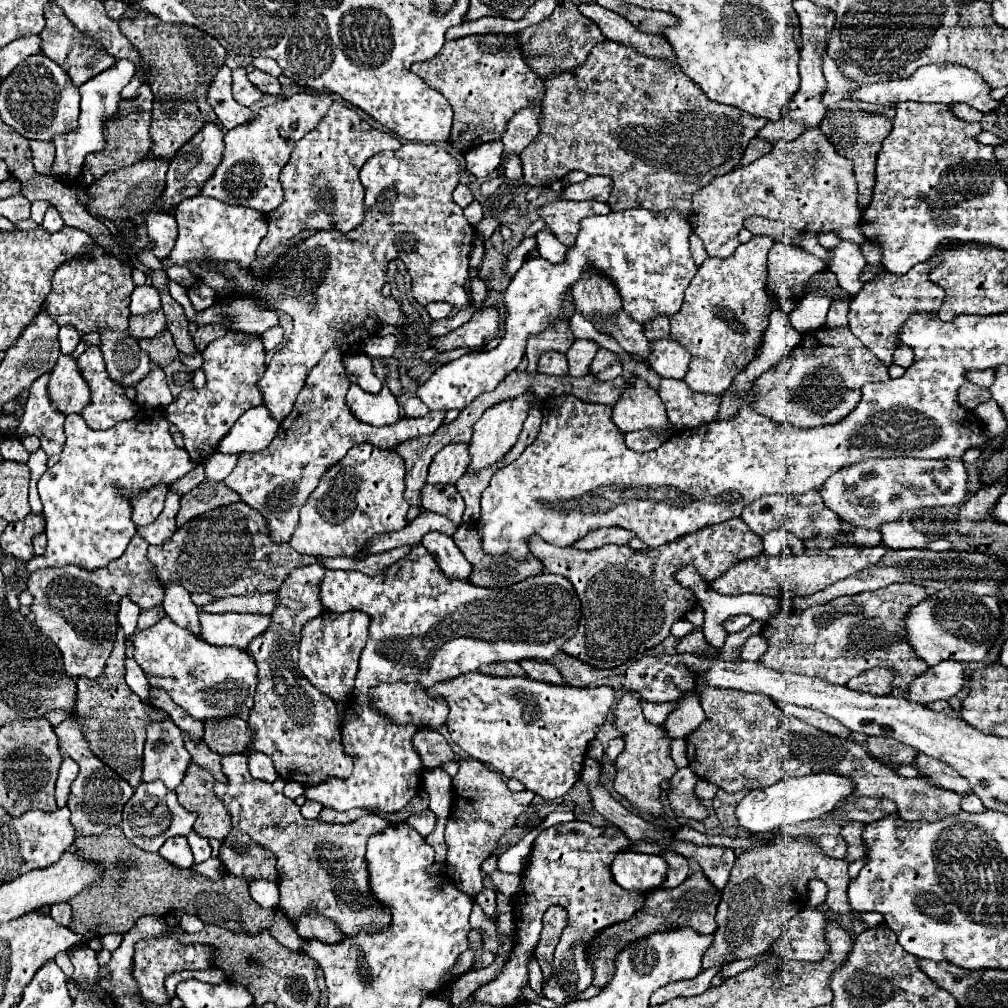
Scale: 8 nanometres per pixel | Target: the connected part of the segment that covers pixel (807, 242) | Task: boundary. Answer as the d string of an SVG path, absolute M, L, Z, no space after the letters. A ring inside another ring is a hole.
M802 234L802 240L800 240L800 246L806 248L806 252L814 252L814 256L822 258L826 264L828 264L828 256L826 256L826 248L822 248L818 242L816 242L816 234Z

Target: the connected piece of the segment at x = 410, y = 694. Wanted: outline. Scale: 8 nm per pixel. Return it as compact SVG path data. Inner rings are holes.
M382 682L374 688L370 688L370 706L378 712L382 712L382 716L386 716L392 724L414 724L418 728L430 728L430 730L438 730L446 724L448 720L448 704L442 696L432 698L428 694L428 690L418 684L418 682Z

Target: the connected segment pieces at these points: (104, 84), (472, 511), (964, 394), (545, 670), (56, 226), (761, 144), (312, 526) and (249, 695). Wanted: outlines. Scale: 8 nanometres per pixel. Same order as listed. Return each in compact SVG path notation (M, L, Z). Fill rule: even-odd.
M118 60L112 68L100 72L98 76L94 76L92 80L88 80L86 84L80 86L80 94L82 94L82 104L80 104L80 118L78 118L78 128L66 134L58 134L52 138L52 144L56 146L56 158L52 164L52 176L58 182L64 184L78 184L80 174L82 174L82 164L84 164L84 156L90 152L98 152L102 150L104 138L102 138L102 124L104 120L108 120L110 116L116 114L118 110L118 100L120 100L120 90L130 82L130 78L134 76L136 66L130 60Z
M488 468L486 472L478 472L478 474L464 474L462 480L458 480L456 488L462 494L464 502L466 502L466 510L464 510L464 522L472 522L478 520L480 516L480 496L486 490L490 476L496 472L498 468Z
M966 382L962 384L962 388L958 390L958 398L960 398L960 404L964 404L966 408L974 410L980 402L986 402L990 398L990 390L978 386L978 384L972 384L972 382Z
M522 660L522 668L526 668L528 678L538 680L538 682L546 682L546 684L556 684L556 686L566 686L566 680L562 678L562 674L558 672L558 668L554 668L548 662L538 662L538 660Z
M48 208L48 212L46 212L46 216L44 216L44 222L42 222L42 228L46 230L46 232L56 232L56 230L60 230L64 226L64 220L60 218L60 214L58 214L58 210L56 208Z
M754 138L754 140L750 140L750 144L748 144L748 148L746 148L746 152L744 152L742 160L740 160L740 166L748 166L748 164L754 162L756 158L768 154L770 150L772 150L772 142L762 140L762 138Z
M372 444L354 446L334 468L326 470L316 492L300 510L300 524L290 544L300 554L312 556L354 556L366 544L386 532L406 526L408 504L404 500L404 460L394 450L380 450Z
M168 616L158 620L154 626L138 632L134 636L134 660L140 664L144 670L148 682L152 688L162 688L170 694L170 698L184 708L192 718L196 720L210 720L210 718L228 718L228 716L238 716L240 708L254 702L254 688L256 688L256 668L254 662L250 660L250 654L240 648L218 648L202 638L196 638L192 632L186 632L178 628Z

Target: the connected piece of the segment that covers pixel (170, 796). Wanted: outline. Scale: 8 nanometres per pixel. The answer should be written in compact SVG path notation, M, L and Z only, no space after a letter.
M160 780L156 782L142 782L134 796L126 802L124 814L122 814L122 822L120 828L124 830L126 838L136 844L138 848L146 850L146 852L158 852L160 846L172 838L172 836L188 836L188 832L192 830L192 824L196 820L194 812L184 810L178 800L176 800L176 792L168 790Z

